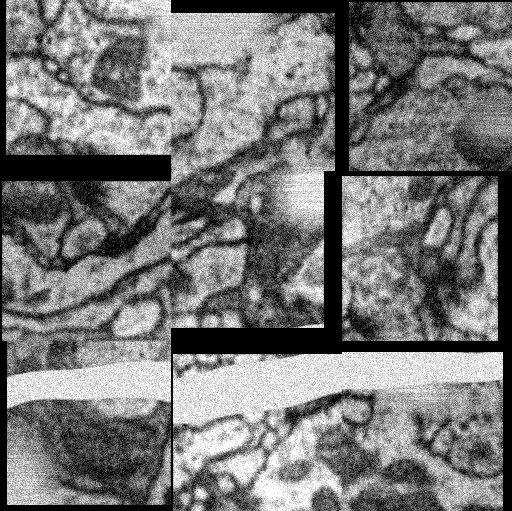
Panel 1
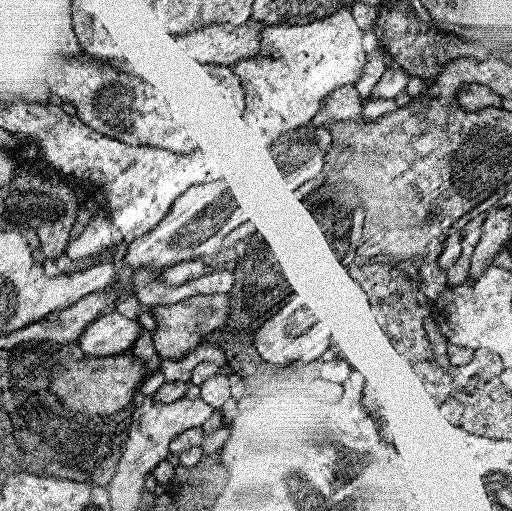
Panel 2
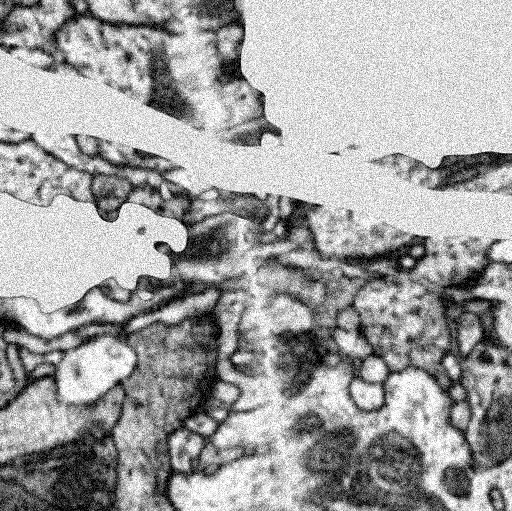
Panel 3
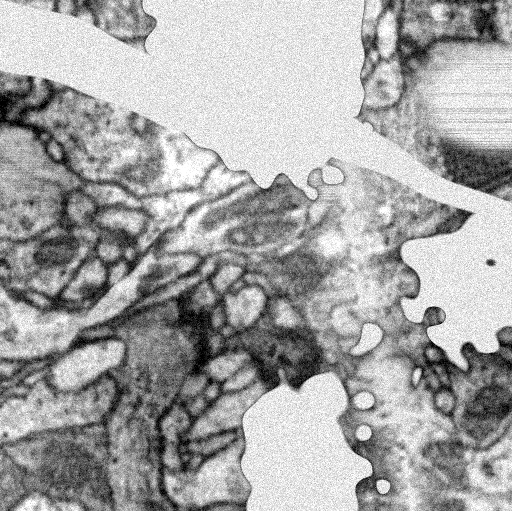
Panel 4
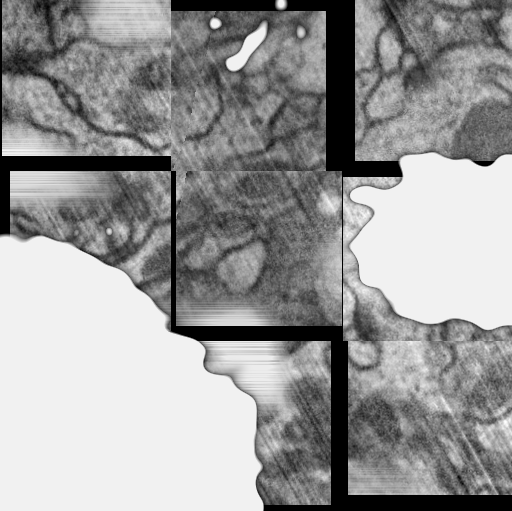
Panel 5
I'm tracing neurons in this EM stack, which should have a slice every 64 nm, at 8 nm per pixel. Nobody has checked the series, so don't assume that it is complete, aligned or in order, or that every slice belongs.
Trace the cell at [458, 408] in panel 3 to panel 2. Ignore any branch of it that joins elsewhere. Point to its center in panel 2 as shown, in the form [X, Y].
[452, 413]

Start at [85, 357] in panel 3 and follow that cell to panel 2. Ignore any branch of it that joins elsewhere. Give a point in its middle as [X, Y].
[109, 336]

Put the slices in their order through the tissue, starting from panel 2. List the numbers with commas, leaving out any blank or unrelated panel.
2, 1, 5, 4, 3

